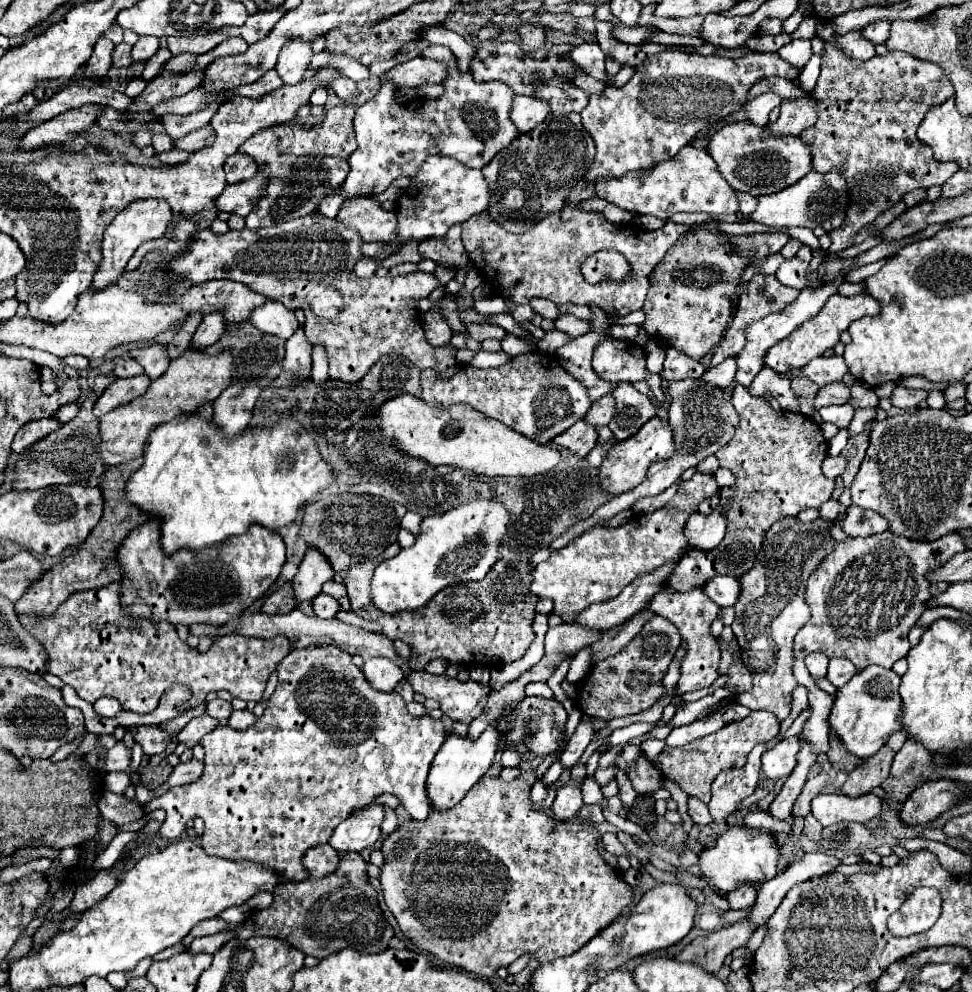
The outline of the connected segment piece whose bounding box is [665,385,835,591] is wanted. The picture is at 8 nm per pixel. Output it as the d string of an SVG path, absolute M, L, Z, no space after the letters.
M741 385L733 389L731 403L739 415L739 425L733 439L715 453L719 465L737 477L731 487L721 489L719 505L723 505L721 511L727 517L727 533L717 553L709 551L703 557L693 557L693 551L687 551L665 581L671 591L701 589L715 575L739 579L753 567L763 537L775 521L797 517L803 509L819 509L835 487L835 481L821 473L829 443L813 419L793 411L773 411L763 397L753 397Z

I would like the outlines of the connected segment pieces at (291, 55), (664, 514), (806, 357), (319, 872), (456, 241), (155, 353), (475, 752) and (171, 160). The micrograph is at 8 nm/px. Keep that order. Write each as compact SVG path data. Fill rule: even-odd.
M291 39L291 43L287 43L287 47L283 47L283 51L279 53L275 71L285 85L295 85L303 79L311 57L313 51L309 43L303 43L301 39Z
M695 473L691 479L677 485L675 497L665 507L649 515L633 515L629 523L617 529L591 527L535 567L529 593L539 599L553 599L555 613L563 617L563 623L573 623L575 615L591 603L615 599L623 591L623 587L627 587L637 577L683 557L687 549L683 527L689 515L697 511L697 503L711 497L717 489L719 485L713 475Z
M859 293L859 295L851 295L851 297L845 297L845 295L831 295L829 301L825 303L823 311L819 311L815 317L807 319L807 323L801 323L791 335L787 335L787 339L779 341L775 347L771 347L765 355L765 365L775 369L777 373L785 373L789 369L795 369L795 367L803 367L805 363L809 363L811 359L823 355L823 351L831 349L837 341L839 341L839 335L843 329L847 329L855 319L861 319L865 315L869 317L875 317L879 315L881 311L881 305L875 303L875 299L871 295L865 295L865 293Z
M319 845L305 853L303 863L309 869L311 877L327 877L337 869L339 859L341 855L331 845Z
M451 227L447 239L427 239L427 243L419 245L419 253L423 259L431 259L437 265L453 269L463 269L469 263L461 243L461 227Z
M153 345L153 347L147 347L147 349L137 349L135 355L137 355L137 361L143 365L145 375L149 379L157 379L159 375L163 375L163 371L167 371L169 357L167 357L167 351L165 351L163 345Z
M497 725L487 727L477 741L471 741L469 737L449 735L447 741L443 743L443 747L437 751L437 755L431 763L431 769L429 769L429 777L425 781L427 801L429 801L431 809L447 811L447 809L455 807L463 799L463 795L467 795L467 791L487 773L497 751L501 749L501 743L503 741L501 741L501 733L499 733Z
M171 149L171 151L163 153L163 155L157 155L157 159L159 159L163 165L175 165L175 163L181 163L183 159L187 159L187 155L189 155L189 153L185 153L185 151Z

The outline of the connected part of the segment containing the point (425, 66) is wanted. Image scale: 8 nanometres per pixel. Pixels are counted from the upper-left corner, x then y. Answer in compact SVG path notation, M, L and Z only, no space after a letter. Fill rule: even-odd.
M415 57L387 73L383 73L381 83L391 81L395 87L417 87L425 83L443 83L447 77L447 65L423 57Z

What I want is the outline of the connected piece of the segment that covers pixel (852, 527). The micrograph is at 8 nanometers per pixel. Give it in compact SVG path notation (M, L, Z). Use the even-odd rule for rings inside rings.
M851 505L845 519L841 521L841 529L843 533L847 533L847 537L869 537L887 531L887 527L887 519L883 519L879 513L871 509L861 509L857 505Z

